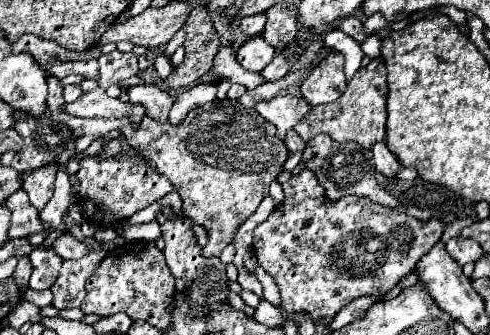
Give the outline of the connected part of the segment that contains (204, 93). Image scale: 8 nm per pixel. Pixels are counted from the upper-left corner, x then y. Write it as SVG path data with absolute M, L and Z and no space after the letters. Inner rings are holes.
M197 84L197 86L185 90L183 94L177 96L177 100L175 100L175 104L169 112L169 122L181 124L183 118L191 110L195 110L195 108L207 104L207 102L213 102L215 96L217 96L217 84Z

